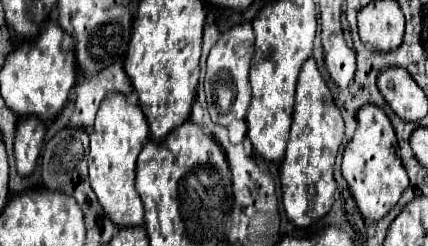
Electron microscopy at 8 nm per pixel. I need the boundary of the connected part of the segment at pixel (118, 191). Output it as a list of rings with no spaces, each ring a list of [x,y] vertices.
[[[108,94],[102,102],[94,128],[90,132],[90,152],[88,152],[88,170],[90,186],[98,196],[106,216],[120,228],[142,226],[144,208],[138,190],[134,188],[136,176],[136,158],[144,148],[144,142],[150,140],[148,122],[138,104],[130,104],[124,94]]]

